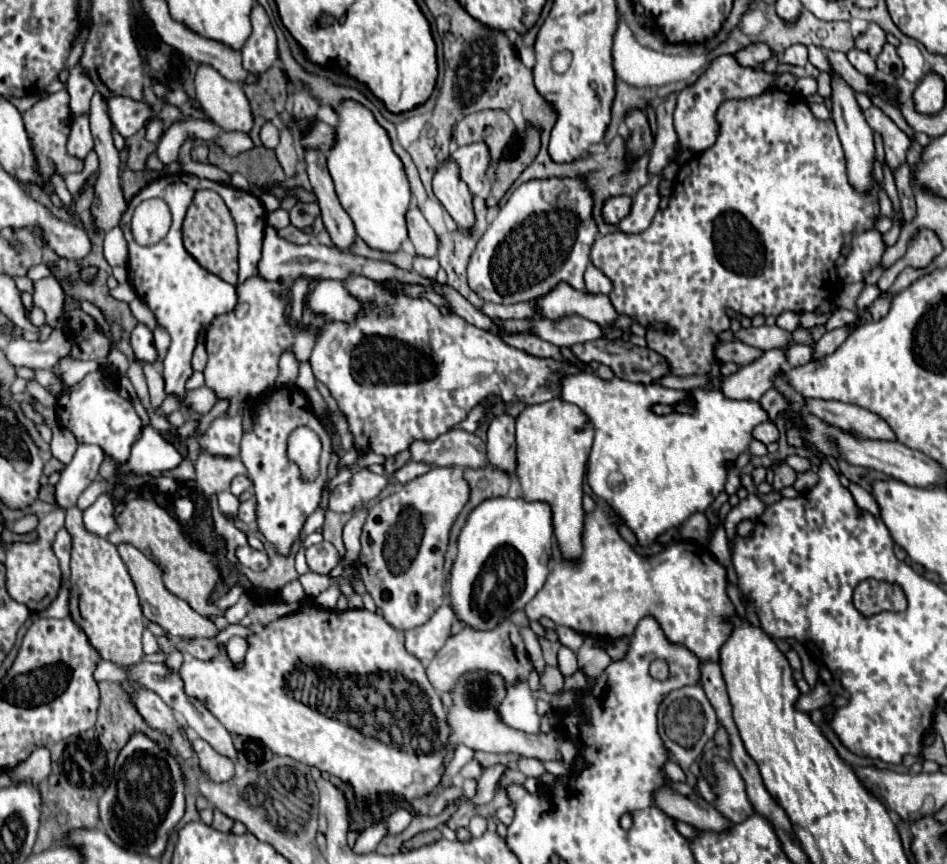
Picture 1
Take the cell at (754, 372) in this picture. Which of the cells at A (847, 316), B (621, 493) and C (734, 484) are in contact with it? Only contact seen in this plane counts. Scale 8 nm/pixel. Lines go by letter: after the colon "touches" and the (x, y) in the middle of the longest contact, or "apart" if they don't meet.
A: apart
B: touches (735, 399)
C: apart

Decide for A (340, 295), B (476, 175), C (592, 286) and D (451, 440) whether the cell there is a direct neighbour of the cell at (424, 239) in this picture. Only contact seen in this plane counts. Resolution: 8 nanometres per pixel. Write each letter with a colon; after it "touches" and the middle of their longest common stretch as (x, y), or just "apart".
A: apart
B: apart
C: apart
D: apart

